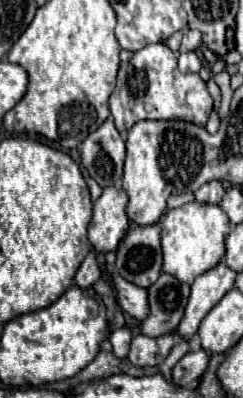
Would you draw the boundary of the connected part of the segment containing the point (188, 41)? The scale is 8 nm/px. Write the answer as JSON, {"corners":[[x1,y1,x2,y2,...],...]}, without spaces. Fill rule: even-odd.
{"corners":[[185,30,179,52,189,52,189,50,197,50,197,46,201,44,201,34,199,30]]}

